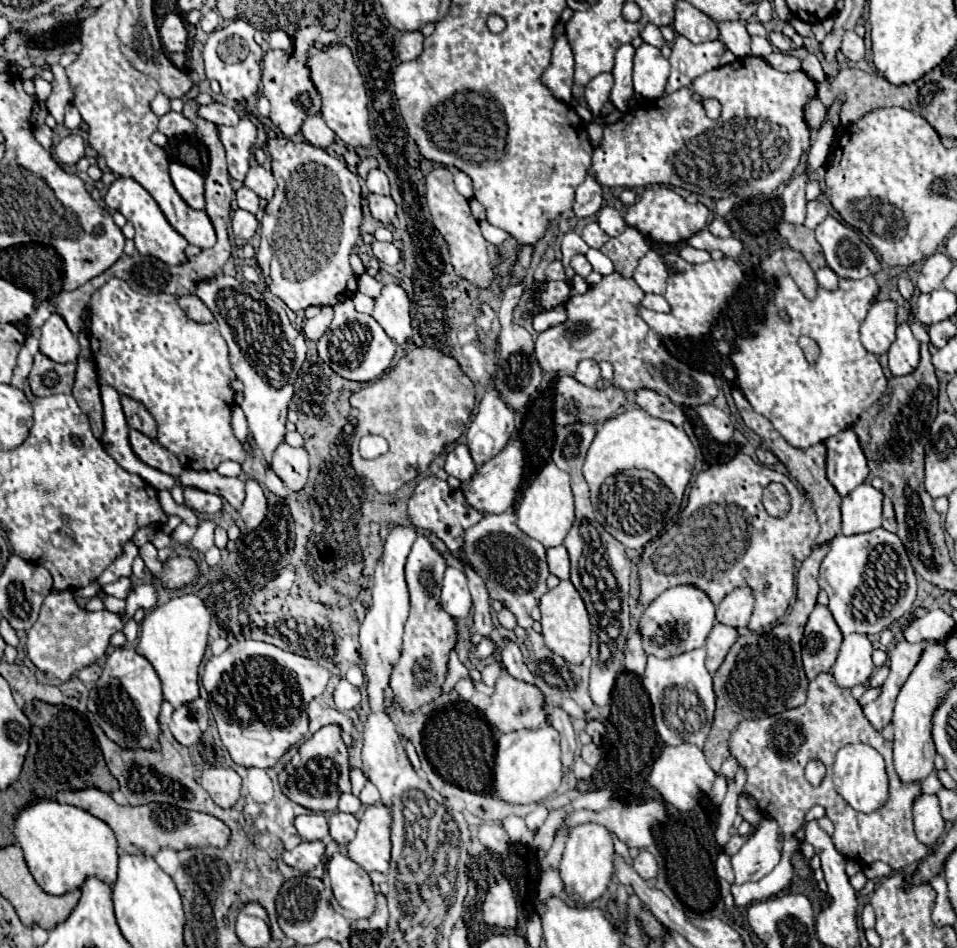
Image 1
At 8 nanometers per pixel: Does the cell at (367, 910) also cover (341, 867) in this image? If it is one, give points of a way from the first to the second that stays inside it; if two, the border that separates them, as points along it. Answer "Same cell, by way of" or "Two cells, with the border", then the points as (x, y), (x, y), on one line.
Same cell, by way of (364, 909)

